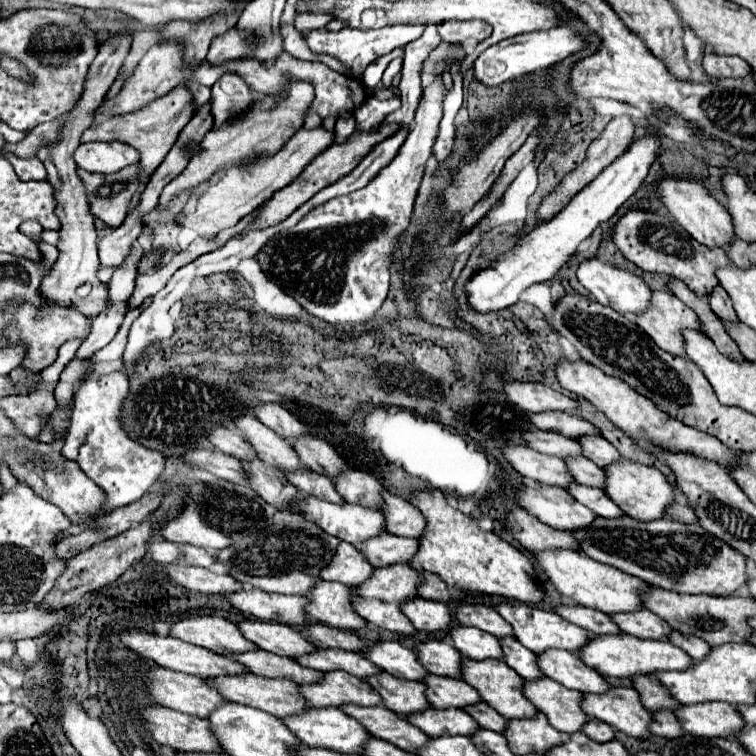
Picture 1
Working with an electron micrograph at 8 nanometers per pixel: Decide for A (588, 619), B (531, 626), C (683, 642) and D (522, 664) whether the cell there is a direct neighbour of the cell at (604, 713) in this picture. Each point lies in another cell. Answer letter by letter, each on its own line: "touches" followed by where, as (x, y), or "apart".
A: apart
B: apart
C: apart
D: apart

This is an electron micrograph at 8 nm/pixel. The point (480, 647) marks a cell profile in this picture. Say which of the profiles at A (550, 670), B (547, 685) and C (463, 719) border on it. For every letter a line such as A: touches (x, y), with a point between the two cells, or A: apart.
A: apart
B: apart
C: apart

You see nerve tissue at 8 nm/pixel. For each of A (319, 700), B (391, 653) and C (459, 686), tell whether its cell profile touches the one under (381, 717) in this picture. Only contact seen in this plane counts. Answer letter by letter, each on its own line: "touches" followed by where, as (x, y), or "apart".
A: touches (360, 705)
B: apart
C: apart

